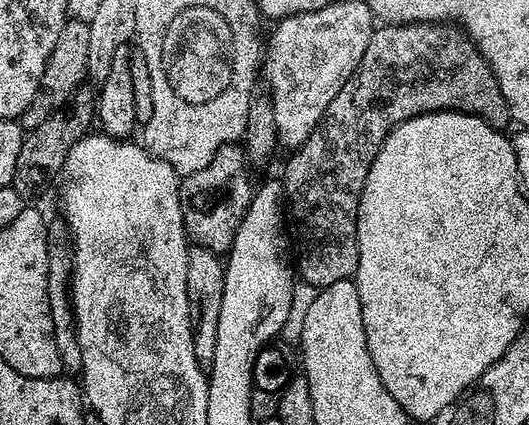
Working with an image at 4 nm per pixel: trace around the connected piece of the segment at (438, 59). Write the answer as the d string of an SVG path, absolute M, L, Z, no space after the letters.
M415 21L413 25L386 23L375 28L360 67L340 87L340 95L332 99L312 135L289 154L290 162L280 174L292 226L292 245L296 247L296 271L303 284L319 289L353 278L358 269L358 200L384 139L408 119L443 111L473 113L494 129L505 130L511 124L508 103L504 103L496 77L474 42L457 25Z

